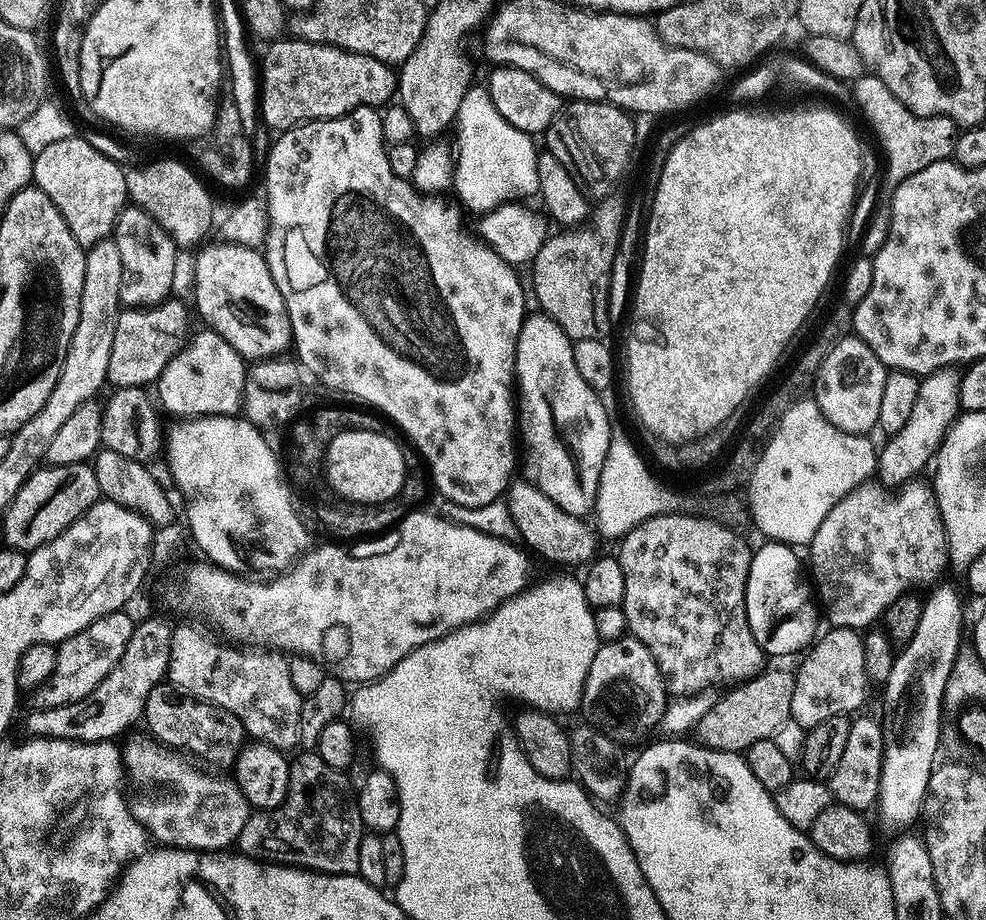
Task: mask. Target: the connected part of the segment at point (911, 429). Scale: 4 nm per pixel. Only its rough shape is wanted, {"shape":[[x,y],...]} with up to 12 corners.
{"shape":[[961,373],[923,377],[910,418],[878,452],[901,485],[930,464],[961,411]]}

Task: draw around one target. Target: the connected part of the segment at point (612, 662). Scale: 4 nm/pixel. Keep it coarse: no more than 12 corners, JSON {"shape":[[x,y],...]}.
{"shape":[[631,634],[601,643],[579,711],[609,741],[661,727],[670,693]]}

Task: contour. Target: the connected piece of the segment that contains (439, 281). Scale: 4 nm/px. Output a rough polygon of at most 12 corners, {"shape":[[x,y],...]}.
{"shape":[[281,131],[262,255],[303,371],[444,500],[518,468],[517,269],[390,166]]}

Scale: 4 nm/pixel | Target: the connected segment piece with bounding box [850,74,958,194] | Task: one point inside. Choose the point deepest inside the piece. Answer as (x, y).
(910, 142)

